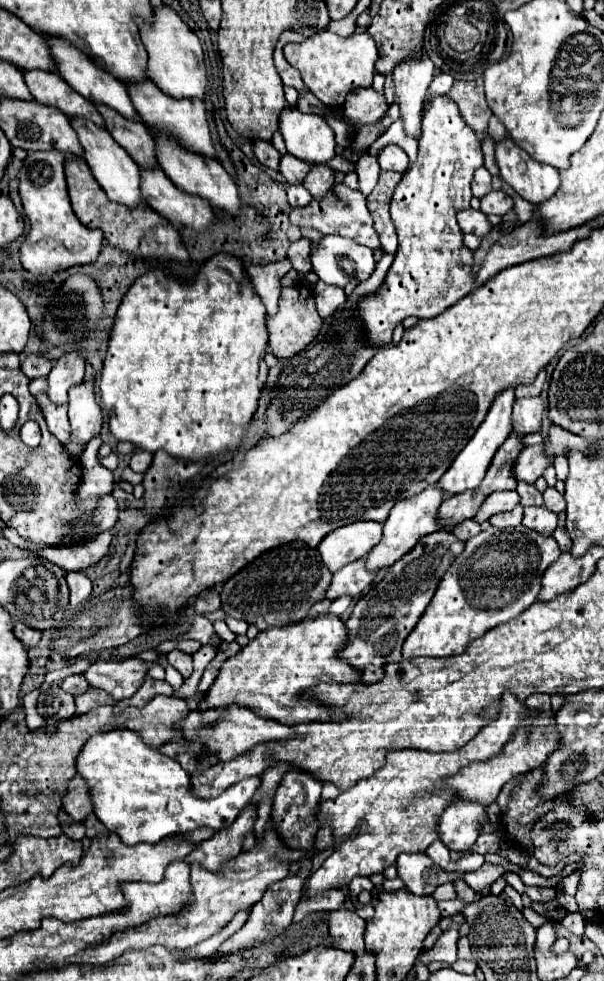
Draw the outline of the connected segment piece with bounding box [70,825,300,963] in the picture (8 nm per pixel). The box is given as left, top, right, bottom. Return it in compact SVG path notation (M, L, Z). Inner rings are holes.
M268 825L264 841L258 843L252 851L244 851L234 861L226 863L220 873L206 871L198 863L192 865L194 901L180 915L156 917L156 919L150 919L148 923L142 923L134 929L118 931L102 947L84 951L78 957L72 957L70 961L72 963L108 963L112 959L118 959L128 949L146 949L150 945L164 945L168 949L190 949L194 945L198 945L200 941L218 933L240 909L246 909L246 907L252 907L254 903L258 903L260 897L264 895L264 891L274 881L284 879L288 875L288 865L298 859L300 859L300 853L284 847L278 841L278 835L274 833L272 825Z

